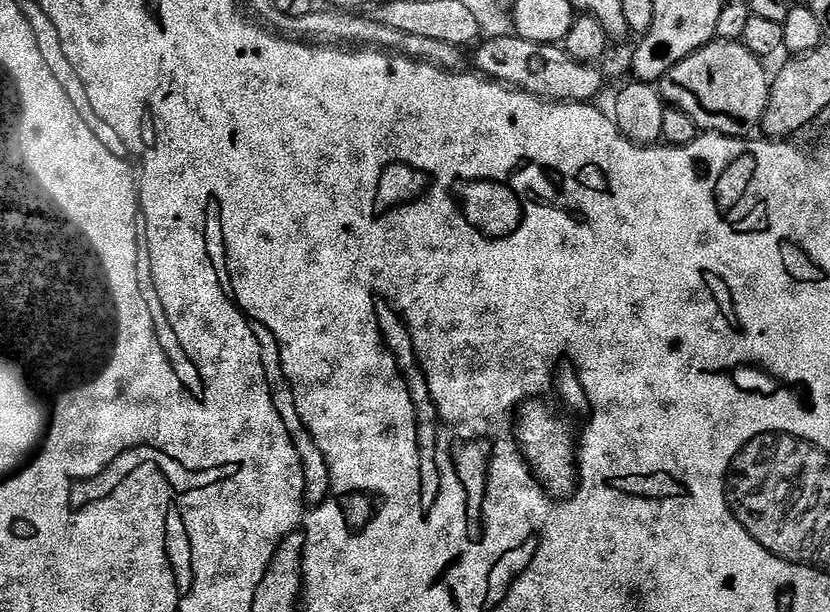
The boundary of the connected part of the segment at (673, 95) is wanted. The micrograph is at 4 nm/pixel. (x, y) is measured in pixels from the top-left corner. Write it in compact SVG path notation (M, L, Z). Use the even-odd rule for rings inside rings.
M713 40L690 58L678 62L658 81L665 105L690 114L701 133L748 138L764 123L772 93L765 61L739 40Z

